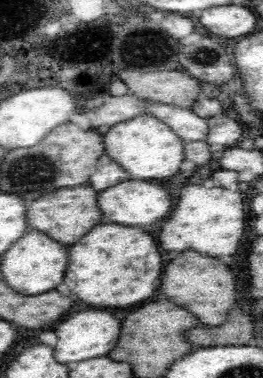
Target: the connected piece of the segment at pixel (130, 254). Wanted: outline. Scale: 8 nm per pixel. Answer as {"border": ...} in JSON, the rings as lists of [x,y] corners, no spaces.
{"border":[[[98,224],[80,242],[70,246],[70,262],[66,268],[64,282],[70,286],[72,294],[82,302],[96,308],[130,308],[140,306],[142,300],[150,298],[156,288],[160,288],[160,276],[164,272],[162,258],[156,242],[142,228],[118,226],[118,224]]]}

